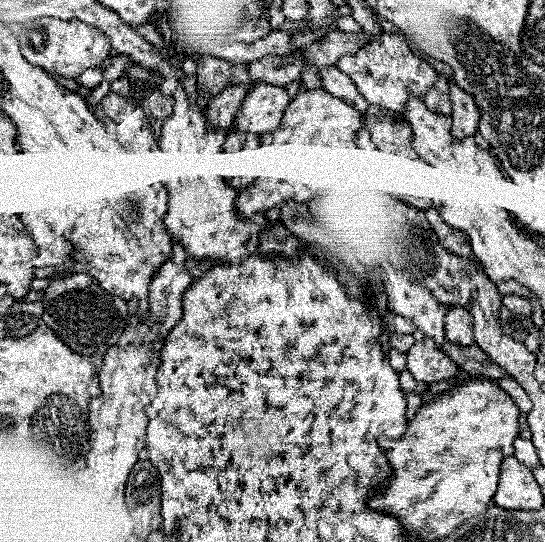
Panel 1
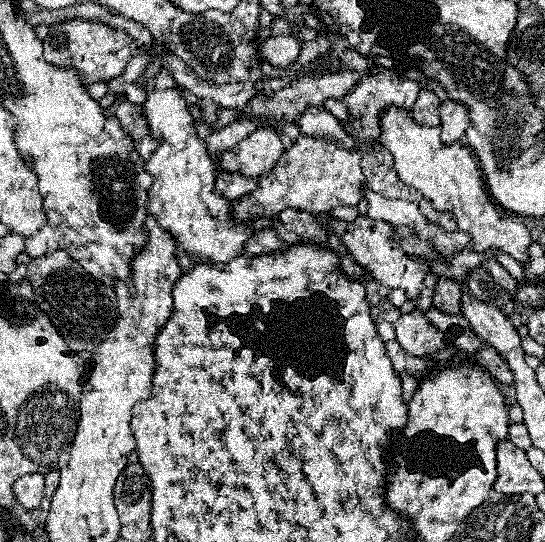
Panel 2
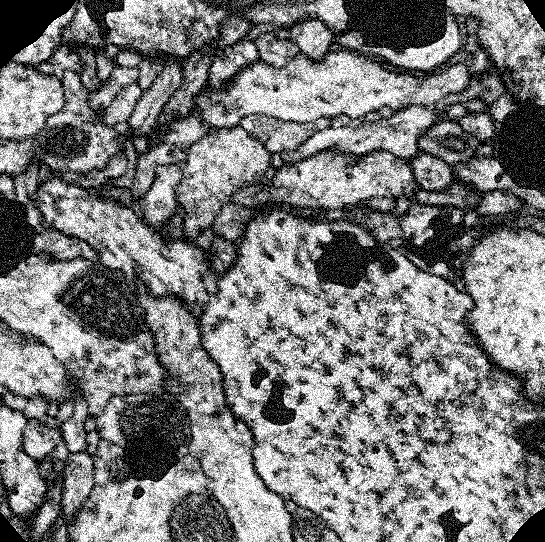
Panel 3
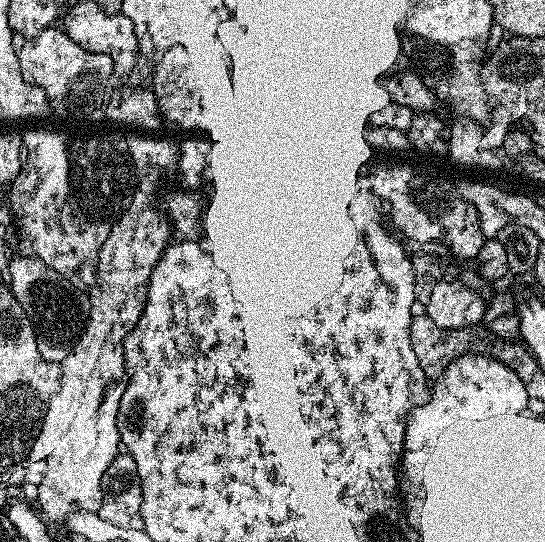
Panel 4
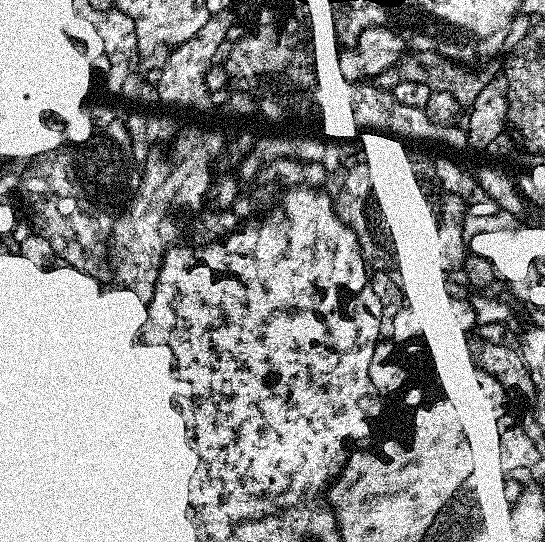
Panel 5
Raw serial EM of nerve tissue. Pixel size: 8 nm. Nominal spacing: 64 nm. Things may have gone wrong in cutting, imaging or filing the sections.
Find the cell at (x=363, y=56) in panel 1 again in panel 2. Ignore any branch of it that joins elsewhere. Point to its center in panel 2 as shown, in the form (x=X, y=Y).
(x=375, y=93)

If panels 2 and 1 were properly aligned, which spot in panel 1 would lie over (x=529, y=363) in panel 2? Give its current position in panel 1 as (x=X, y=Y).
(x=540, y=388)

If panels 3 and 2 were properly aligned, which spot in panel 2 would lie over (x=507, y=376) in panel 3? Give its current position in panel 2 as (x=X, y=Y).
(x=379, y=514)

